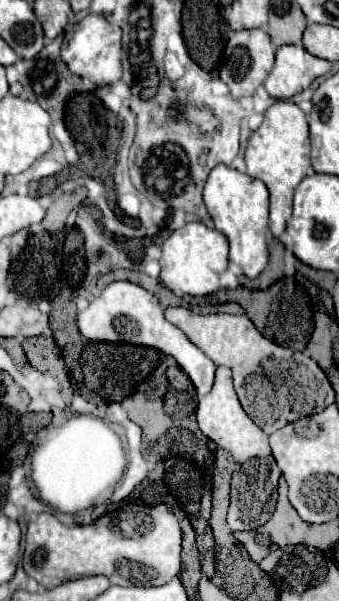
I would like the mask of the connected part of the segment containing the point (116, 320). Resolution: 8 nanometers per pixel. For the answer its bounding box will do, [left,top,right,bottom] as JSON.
[77,281,215,397]

